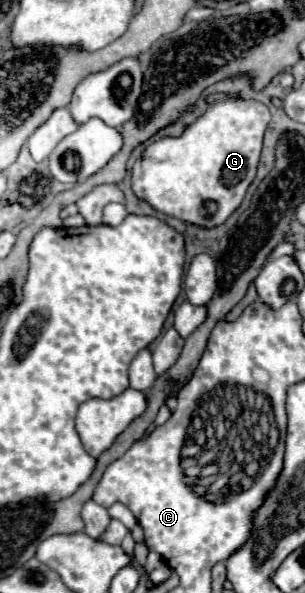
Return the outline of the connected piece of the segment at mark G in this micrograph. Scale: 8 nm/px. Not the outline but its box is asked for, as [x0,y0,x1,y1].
[132,96,270,228]

